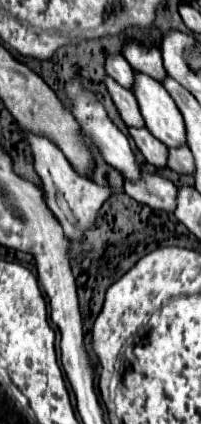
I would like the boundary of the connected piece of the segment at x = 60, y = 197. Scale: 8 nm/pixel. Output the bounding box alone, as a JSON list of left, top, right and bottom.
[21,127,113,239]

